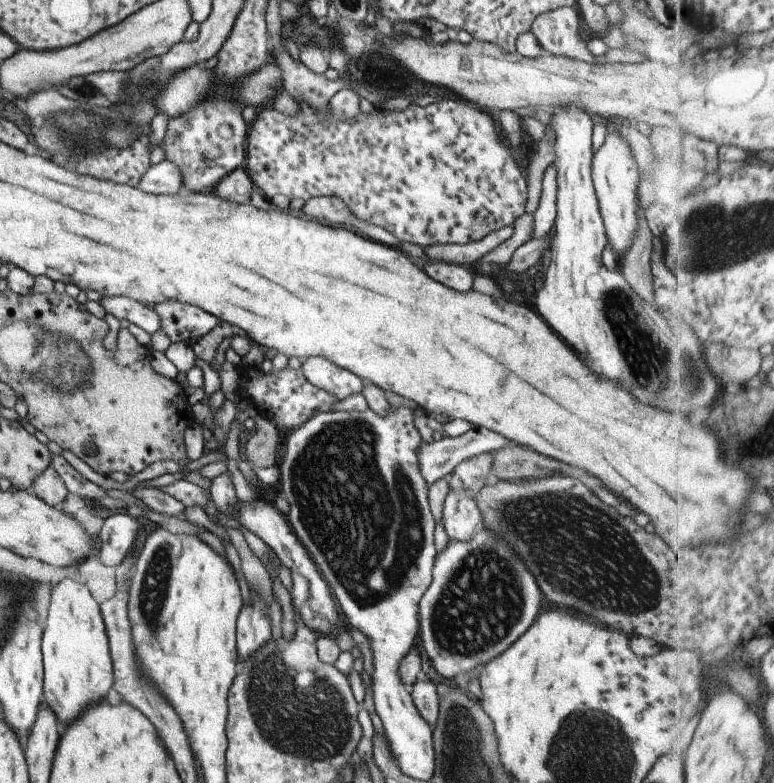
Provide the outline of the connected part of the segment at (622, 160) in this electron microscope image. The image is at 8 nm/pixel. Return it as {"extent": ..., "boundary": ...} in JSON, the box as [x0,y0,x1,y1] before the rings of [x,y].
{"extent":[591,129,639,256],"boundary":[[[614,129],[607,131],[604,145],[595,152],[591,172],[607,242],[617,256],[618,253],[622,256],[625,250],[632,246],[637,230],[639,206],[636,192],[639,171],[638,163],[632,153],[632,146],[620,131]]]}

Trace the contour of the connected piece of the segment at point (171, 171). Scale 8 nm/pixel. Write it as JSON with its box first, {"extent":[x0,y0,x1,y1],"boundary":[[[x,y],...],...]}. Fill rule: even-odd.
{"extent":[140,159,183,195],"boundary":[[[170,159],[154,163],[142,175],[140,190],[158,195],[175,195],[183,190],[183,174]]]}

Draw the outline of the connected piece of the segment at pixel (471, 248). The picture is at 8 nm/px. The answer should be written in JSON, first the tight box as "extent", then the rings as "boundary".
{"extent":[424,226,513,264],"boundary":[[[504,226],[500,229],[488,233],[478,242],[470,244],[432,244],[424,248],[424,255],[431,260],[444,261],[451,264],[471,264],[480,260],[492,250],[495,250],[500,244],[505,242],[513,234],[513,226]]]}

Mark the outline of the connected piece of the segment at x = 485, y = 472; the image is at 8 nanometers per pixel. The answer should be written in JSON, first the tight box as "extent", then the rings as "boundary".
{"extent":[443,453,493,541],"boundary":[[[482,453],[472,458],[463,460],[454,470],[449,483],[449,492],[443,504],[443,520],[447,535],[457,541],[469,541],[471,536],[478,530],[483,518],[477,505],[477,494],[490,480],[491,468],[493,467],[493,454]]]}

